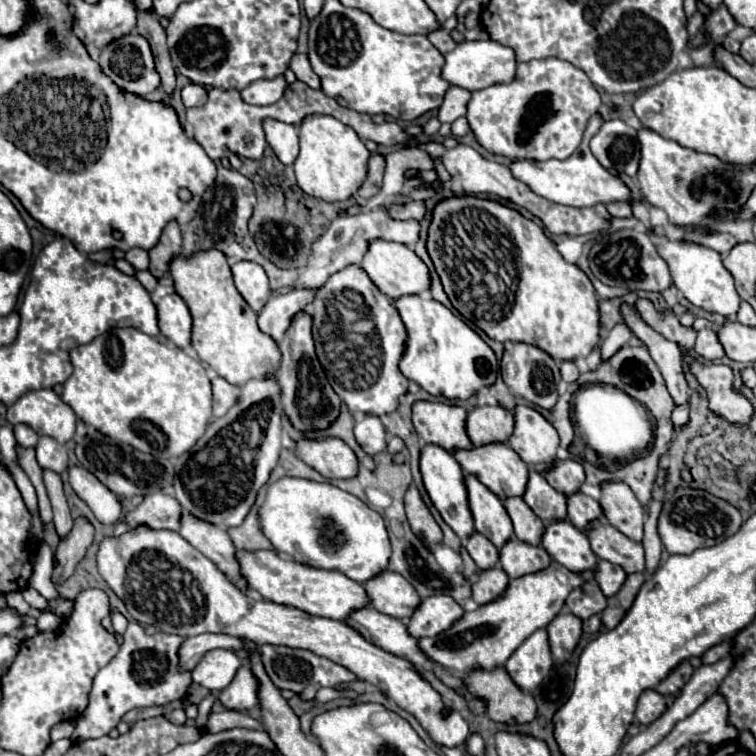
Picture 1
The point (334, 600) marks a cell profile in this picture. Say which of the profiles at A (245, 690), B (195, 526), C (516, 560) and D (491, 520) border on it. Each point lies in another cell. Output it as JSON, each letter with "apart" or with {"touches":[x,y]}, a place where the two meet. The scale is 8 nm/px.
{"A":"apart","B":{"touches":[241,572]},"C":"apart","D":"apart"}

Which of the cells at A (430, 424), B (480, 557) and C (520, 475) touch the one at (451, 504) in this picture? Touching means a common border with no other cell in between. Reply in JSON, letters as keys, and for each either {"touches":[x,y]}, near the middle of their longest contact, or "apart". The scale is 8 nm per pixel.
{"A":{"touches":[439,447]},"B":{"touches":[468,536]},"C":{"touches":[458,463]}}

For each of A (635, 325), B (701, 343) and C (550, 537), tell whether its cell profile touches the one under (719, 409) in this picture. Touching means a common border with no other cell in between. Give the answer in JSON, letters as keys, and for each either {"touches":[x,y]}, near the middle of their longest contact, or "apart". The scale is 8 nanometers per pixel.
{"A":{"touches":[682,360]},"B":{"touches":[702,360]},"C":"apart"}

